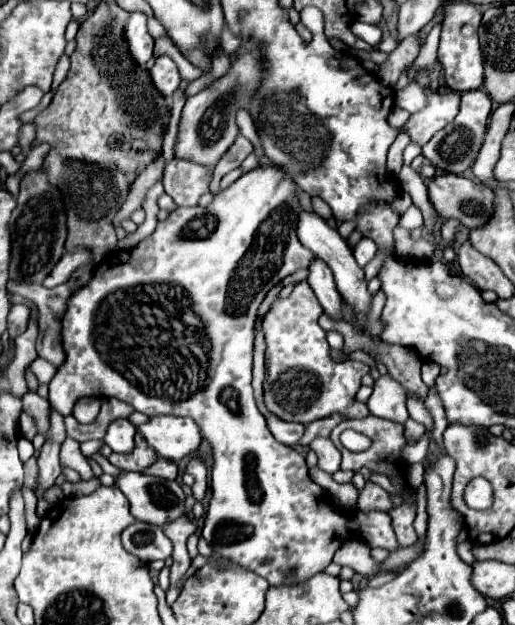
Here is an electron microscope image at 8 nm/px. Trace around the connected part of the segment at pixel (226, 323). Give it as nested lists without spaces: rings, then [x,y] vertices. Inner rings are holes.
[[[257,166],[251,172],[243,174],[237,182],[233,182],[229,188],[221,190],[219,194],[215,194],[215,200],[207,206],[195,206],[195,208],[177,208],[175,212],[171,212],[167,216],[167,220],[159,222],[155,232],[141,240],[131,252],[129,250],[117,250],[115,254],[109,254],[95,270],[93,278],[89,280],[87,286],[79,288],[71,298],[69,298],[69,308],[67,314],[63,316],[63,348],[67,354],[67,362],[59,368],[53,379],[48,385],[48,400],[51,406],[61,412],[63,416],[71,414],[75,402],[83,396],[97,396],[97,398],[119,398],[127,404],[131,404],[137,412],[143,412],[147,416],[155,416],[155,414],[175,414],[175,416],[189,416],[197,422],[197,426],[201,428],[203,438],[207,438],[213,446],[213,472],[211,472],[211,500],[209,500],[209,508],[205,514],[205,522],[203,522],[203,538],[209,542],[211,550],[215,556],[227,558],[233,564],[239,564],[241,568],[247,568],[255,574],[259,574],[269,582],[271,586],[283,586],[285,584],[295,584],[295,582],[305,582],[311,576],[315,576],[317,572],[323,572],[329,564],[331,558],[335,554],[335,550],[341,546],[341,542],[345,538],[349,538],[349,532],[355,534],[363,534],[363,540],[371,546],[371,548],[387,548],[389,552],[397,550],[397,538],[393,534],[391,528],[391,518],[385,512],[355,512],[351,518],[343,518],[337,510],[333,510],[331,500],[327,496],[327,492],[317,486],[307,472],[305,466],[305,458],[295,452],[293,448],[277,442],[273,438],[273,434],[267,428],[265,418],[261,416],[261,412],[257,410],[255,398],[253,398],[253,388],[251,388],[251,366],[253,366],[253,340],[255,340],[255,320],[257,320],[257,308],[263,302],[265,294],[279,284],[285,276],[293,274],[299,268],[307,268],[313,262],[313,252],[307,250],[299,238],[297,238],[297,222],[299,222],[299,214],[301,214],[301,206],[297,204],[299,198],[297,194],[301,192],[301,188],[293,182],[293,178],[281,168],[281,166]]]

